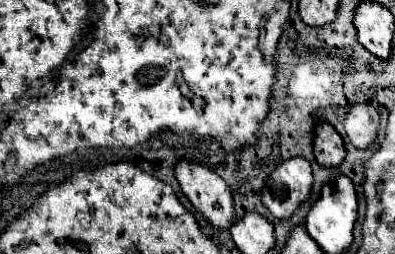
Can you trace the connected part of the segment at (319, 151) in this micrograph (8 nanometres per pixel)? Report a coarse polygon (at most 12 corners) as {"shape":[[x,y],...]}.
{"shape":[[317,122],[313,154],[321,166],[339,166],[345,146],[335,128]]}

